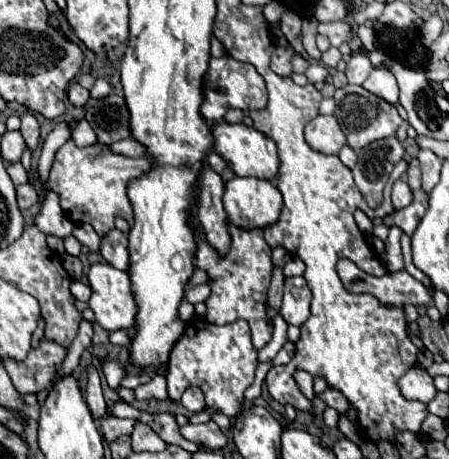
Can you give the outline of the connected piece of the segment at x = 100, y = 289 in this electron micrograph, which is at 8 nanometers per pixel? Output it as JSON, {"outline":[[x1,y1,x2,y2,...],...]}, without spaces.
{"outline":[[95,263,89,267,87,279,91,287,89,307,97,323,107,331,129,329,135,323,137,311,129,275,109,263]]}

